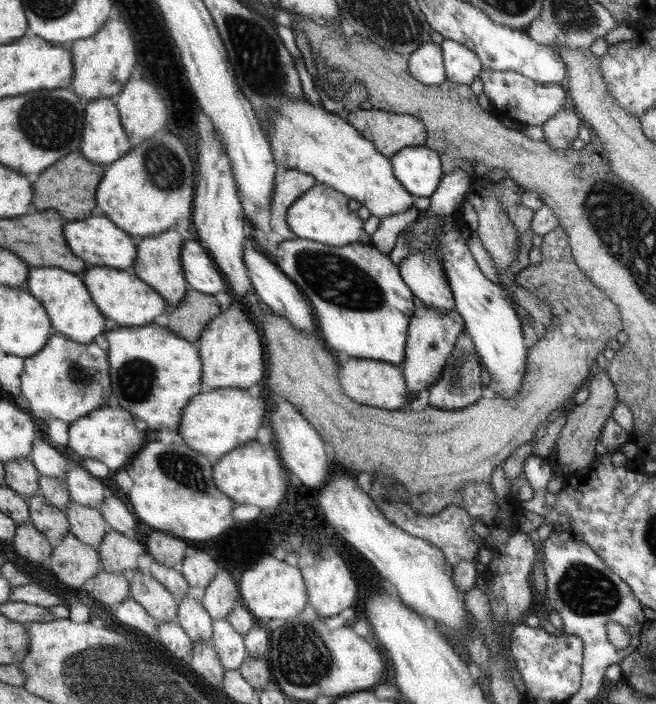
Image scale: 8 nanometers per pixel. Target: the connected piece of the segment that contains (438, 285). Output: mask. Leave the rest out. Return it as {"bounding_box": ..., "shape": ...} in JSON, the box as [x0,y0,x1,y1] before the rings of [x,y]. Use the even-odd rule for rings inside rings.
{"bounding_box":[399,244,455,312],"shape":[[[431,244],[427,250],[408,255],[399,266],[403,281],[424,305],[436,308],[438,312],[455,308],[454,292],[437,258],[437,246]]]}

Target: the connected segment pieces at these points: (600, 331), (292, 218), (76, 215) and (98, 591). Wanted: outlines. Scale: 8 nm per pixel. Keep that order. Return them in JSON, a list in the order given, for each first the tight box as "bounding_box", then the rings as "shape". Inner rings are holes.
[{"bounding_box":[261,227,623,515],"shape":[[[561,227],[544,234],[542,237],[542,244],[540,245],[540,252],[542,255],[541,261],[535,265],[528,266],[522,272],[518,273],[515,277],[515,282],[518,282],[520,286],[527,288],[532,294],[535,294],[538,298],[541,298],[544,302],[549,304],[550,310],[552,311],[552,324],[543,329],[540,332],[539,339],[532,344],[531,349],[528,349],[528,366],[527,370],[524,371],[523,381],[521,387],[518,389],[519,393],[516,393],[513,397],[504,398],[494,395],[493,399],[484,399],[480,397],[474,404],[468,405],[467,407],[461,408],[460,410],[440,410],[428,405],[422,412],[412,412],[404,410],[386,410],[380,407],[368,406],[364,403],[356,402],[343,390],[342,384],[339,382],[339,372],[341,368],[341,362],[336,362],[336,358],[324,348],[324,343],[320,342],[316,337],[313,337],[306,331],[297,329],[287,318],[282,315],[276,314],[274,311],[271,313],[265,313],[262,310],[262,325],[261,333],[263,334],[263,347],[267,353],[268,363],[268,388],[276,394],[277,397],[283,398],[291,402],[299,411],[300,414],[304,415],[304,418],[315,427],[316,430],[320,431],[321,437],[324,438],[325,444],[328,444],[332,449],[333,460],[335,460],[340,466],[344,468],[347,473],[359,474],[360,472],[367,472],[372,476],[372,480],[375,479],[375,473],[382,473],[391,479],[396,479],[402,482],[404,486],[409,490],[409,503],[417,510],[420,515],[438,515],[441,511],[452,509],[461,506],[461,498],[459,497],[459,490],[463,488],[465,482],[489,482],[493,473],[496,472],[497,466],[504,463],[508,456],[512,456],[512,452],[516,450],[522,444],[531,442],[534,438],[536,428],[548,420],[548,416],[554,412],[555,408],[559,406],[568,407],[574,394],[578,388],[582,388],[584,380],[590,376],[590,366],[596,362],[596,356],[600,354],[600,350],[606,348],[608,340],[616,338],[616,334],[623,330],[623,317],[619,313],[619,307],[615,305],[615,302],[611,301],[611,298],[604,294],[603,290],[600,290],[594,282],[584,274],[582,268],[578,265],[575,260],[574,253],[571,250],[570,239],[567,237],[567,232]]]},{"bounding_box":[286,183,371,246],"shape":[[[316,183],[307,190],[287,210],[286,223],[298,238],[321,242],[330,246],[346,246],[352,243],[370,244],[371,236],[362,230],[362,220],[358,213],[348,208],[348,195],[331,186]]]},{"bounding_box":[32,151,106,221],"shape":[[[76,151],[60,158],[55,165],[49,166],[32,178],[34,186],[34,200],[32,201],[33,211],[42,212],[47,209],[54,209],[68,221],[82,221],[88,219],[97,212],[98,204],[95,202],[95,194],[98,192],[99,182],[106,172],[102,165],[88,161],[82,153]]]},{"bounding_box":[86,573,129,606],"shape":[[[100,573],[96,578],[86,583],[92,601],[98,600],[104,606],[120,604],[129,598],[128,581],[123,573],[118,575],[114,573]]]}]

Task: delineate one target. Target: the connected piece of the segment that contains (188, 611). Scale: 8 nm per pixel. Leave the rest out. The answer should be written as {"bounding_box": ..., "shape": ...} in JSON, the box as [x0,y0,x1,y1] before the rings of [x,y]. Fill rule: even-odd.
{"bounding_box":[176,594,213,643],"shape":[[[190,594],[182,601],[178,601],[178,612],[176,622],[188,634],[193,643],[208,641],[212,639],[213,618],[204,609],[202,602],[192,599]]]}

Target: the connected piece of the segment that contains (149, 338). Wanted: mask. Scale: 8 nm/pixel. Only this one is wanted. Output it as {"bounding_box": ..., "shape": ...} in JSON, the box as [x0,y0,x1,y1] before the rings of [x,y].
{"bounding_box":[105,323,203,430],"shape":[[[156,323],[105,331],[111,364],[112,394],[122,408],[144,420],[147,428],[178,430],[183,410],[202,389],[203,363],[196,343]]]}

